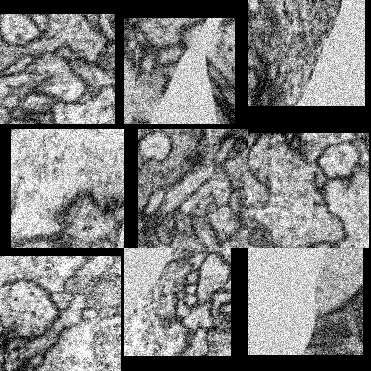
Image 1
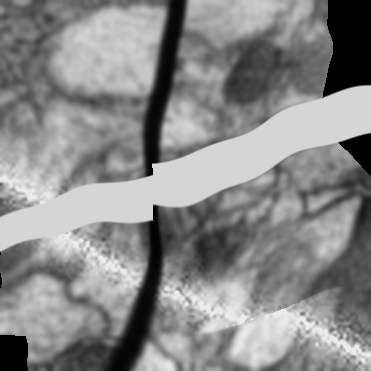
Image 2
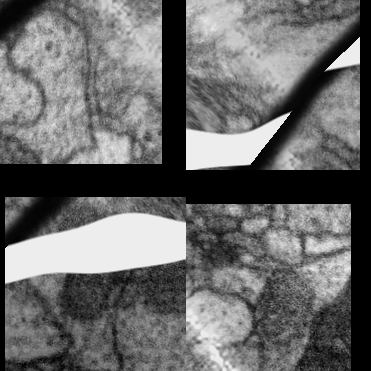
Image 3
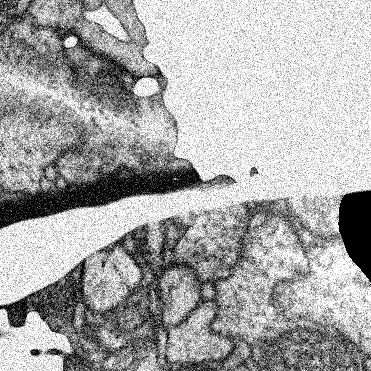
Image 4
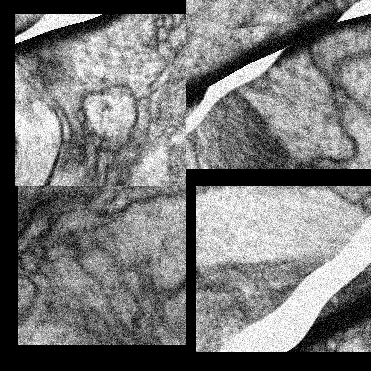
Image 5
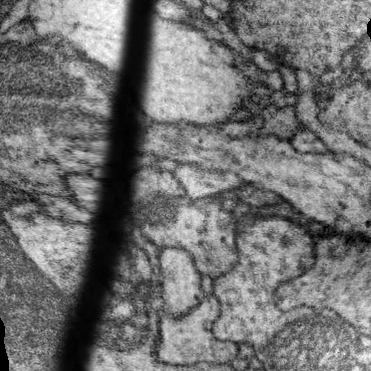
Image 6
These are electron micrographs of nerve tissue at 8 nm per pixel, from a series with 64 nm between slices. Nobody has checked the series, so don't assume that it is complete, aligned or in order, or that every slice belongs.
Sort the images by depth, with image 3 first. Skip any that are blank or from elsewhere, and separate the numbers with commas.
3, 2, 4, 6, 5, 1

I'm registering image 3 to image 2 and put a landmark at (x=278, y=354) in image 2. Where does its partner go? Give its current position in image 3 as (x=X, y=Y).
(x=234, y=336)

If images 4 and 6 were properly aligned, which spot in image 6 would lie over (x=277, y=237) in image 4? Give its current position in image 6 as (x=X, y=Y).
(x=278, y=232)

